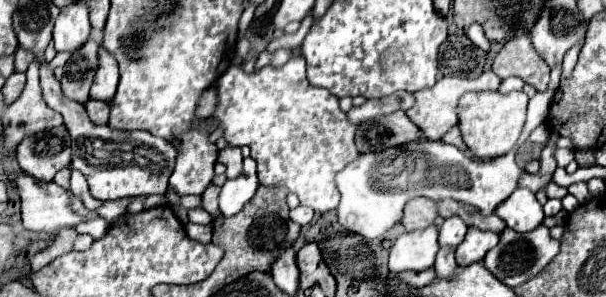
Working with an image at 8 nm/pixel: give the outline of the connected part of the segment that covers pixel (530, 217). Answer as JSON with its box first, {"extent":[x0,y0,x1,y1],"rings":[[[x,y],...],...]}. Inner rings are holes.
{"extent":[496,188,544,232],"rings":[[[518,188],[508,200],[504,200],[496,208],[496,214],[500,216],[500,220],[506,222],[508,228],[516,232],[530,232],[538,228],[544,218],[542,204],[528,188]]]}

